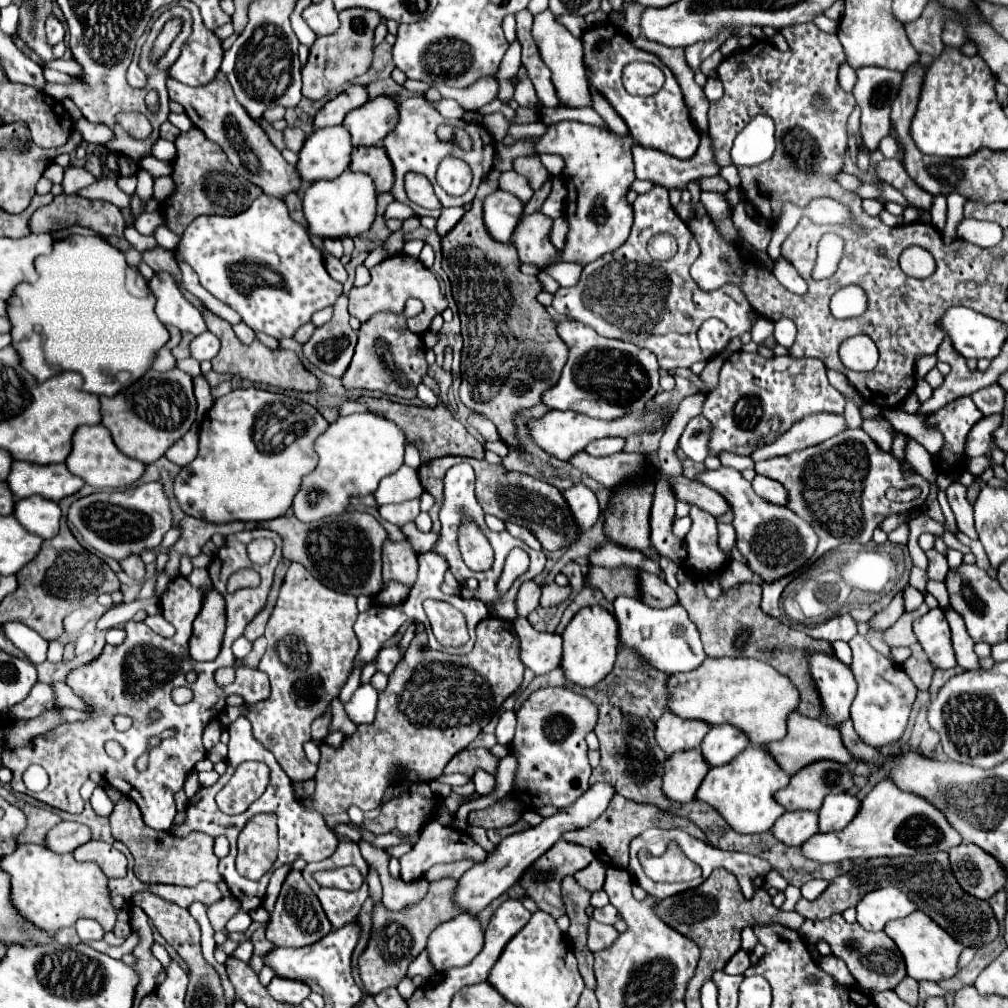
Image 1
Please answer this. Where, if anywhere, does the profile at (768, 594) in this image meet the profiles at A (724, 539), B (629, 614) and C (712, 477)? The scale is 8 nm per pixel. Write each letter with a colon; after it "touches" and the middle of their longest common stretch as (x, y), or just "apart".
A: apart
B: apart
C: touches (772, 582)

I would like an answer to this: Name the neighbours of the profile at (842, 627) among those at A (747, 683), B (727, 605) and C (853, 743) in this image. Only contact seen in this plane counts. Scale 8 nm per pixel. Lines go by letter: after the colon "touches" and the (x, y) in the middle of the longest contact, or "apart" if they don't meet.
A: apart
B: touches (807, 634)
C: apart

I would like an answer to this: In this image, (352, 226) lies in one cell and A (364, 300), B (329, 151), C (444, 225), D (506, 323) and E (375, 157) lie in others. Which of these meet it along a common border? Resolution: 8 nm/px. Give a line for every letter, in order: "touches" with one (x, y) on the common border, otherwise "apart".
A: apart
B: touches (330, 178)
C: apart
D: apart
E: touches (369, 176)

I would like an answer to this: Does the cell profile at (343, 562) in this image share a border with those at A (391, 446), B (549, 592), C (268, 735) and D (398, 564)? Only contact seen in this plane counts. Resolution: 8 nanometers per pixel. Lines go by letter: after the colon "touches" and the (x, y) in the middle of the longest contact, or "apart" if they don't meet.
A: touches (317, 519)
B: apart
C: touches (321, 582)
D: touches (381, 561)

